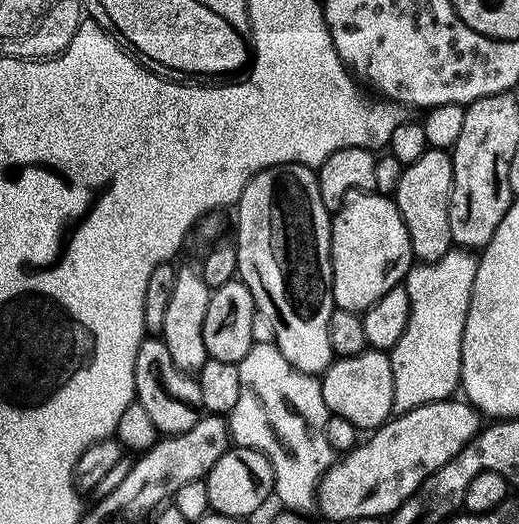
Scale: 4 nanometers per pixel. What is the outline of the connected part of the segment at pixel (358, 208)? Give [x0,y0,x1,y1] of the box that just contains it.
[331,191,413,314]

